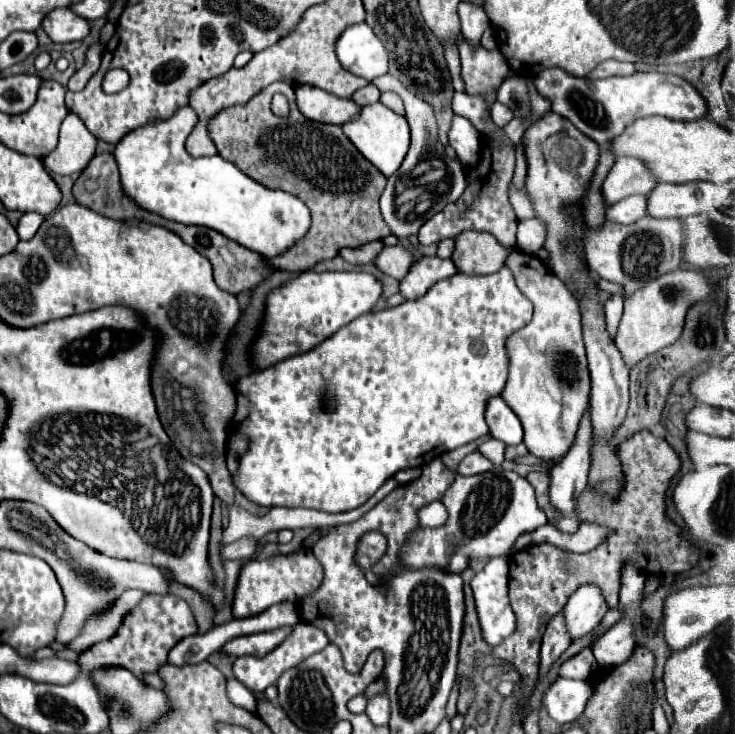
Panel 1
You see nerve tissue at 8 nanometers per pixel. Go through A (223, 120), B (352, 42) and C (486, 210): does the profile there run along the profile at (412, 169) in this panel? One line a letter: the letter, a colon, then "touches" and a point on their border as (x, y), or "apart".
A: touches (379, 207)
B: touches (378, 76)
C: touches (446, 204)

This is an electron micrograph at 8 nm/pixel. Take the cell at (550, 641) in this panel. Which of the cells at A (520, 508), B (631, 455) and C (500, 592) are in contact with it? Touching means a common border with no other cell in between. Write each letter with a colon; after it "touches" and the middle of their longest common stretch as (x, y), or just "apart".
A: apart
B: touches (541, 641)
C: apart

